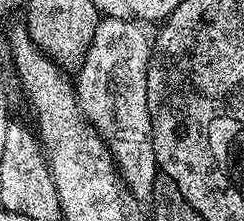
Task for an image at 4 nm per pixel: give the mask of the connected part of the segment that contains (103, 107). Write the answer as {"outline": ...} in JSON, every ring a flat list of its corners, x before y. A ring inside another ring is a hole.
{"outline":[[103,17,94,30,86,58,75,73,74,87,80,109,106,142,125,188,138,202,148,202,152,199,158,169,146,102,150,36,140,28,143,27,139,23,130,20]]}

